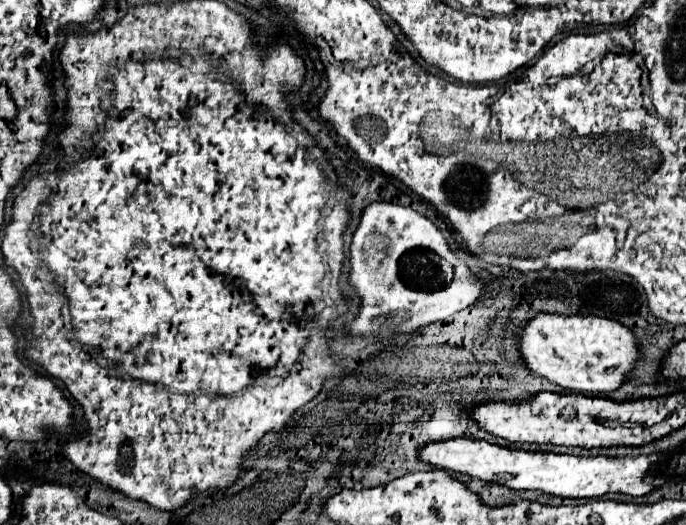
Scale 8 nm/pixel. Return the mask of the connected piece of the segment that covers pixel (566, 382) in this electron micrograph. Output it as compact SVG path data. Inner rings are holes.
M537 315L521 331L519 351L527 367L549 379L551 383L561 385L563 389L579 391L583 395L599 395L619 389L635 369L641 353L639 341L619 321L603 317L563 317L563 315Z

